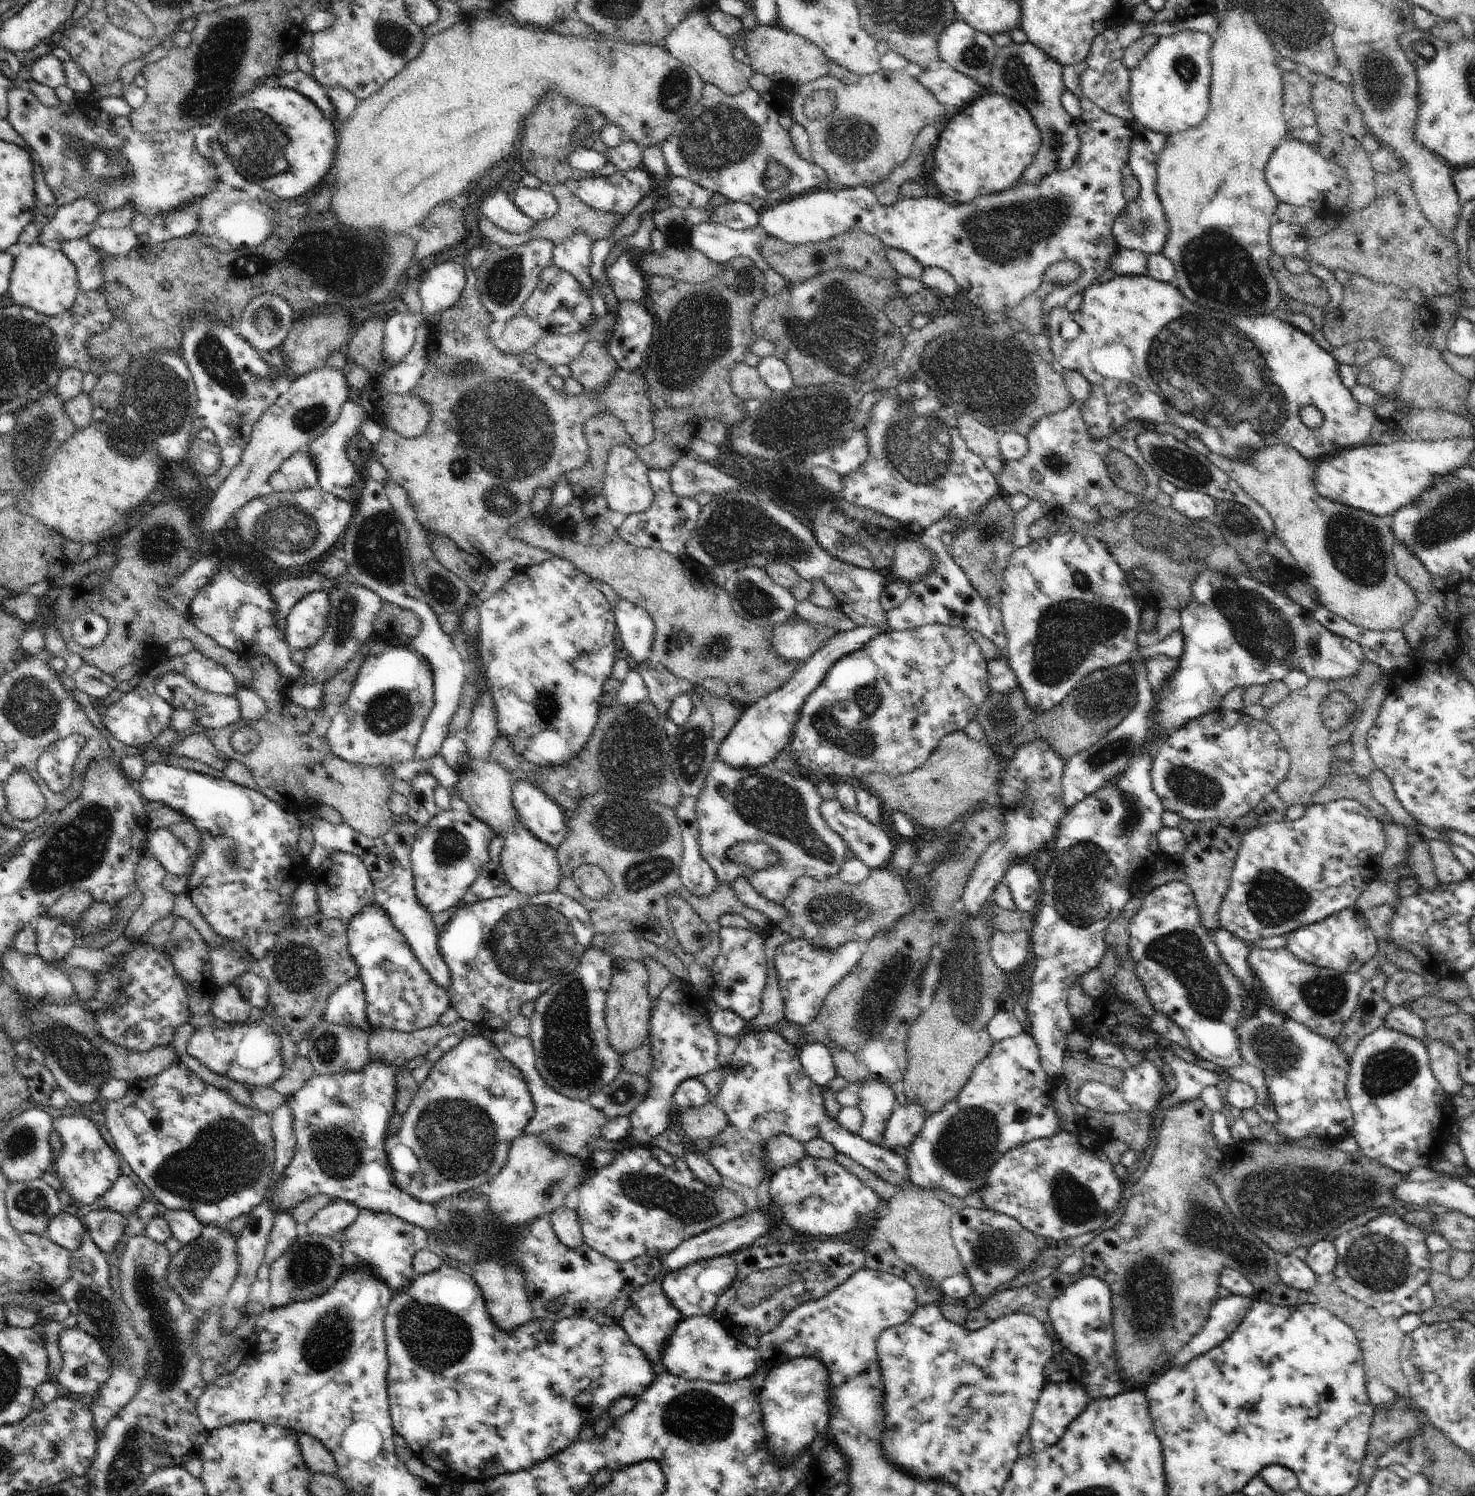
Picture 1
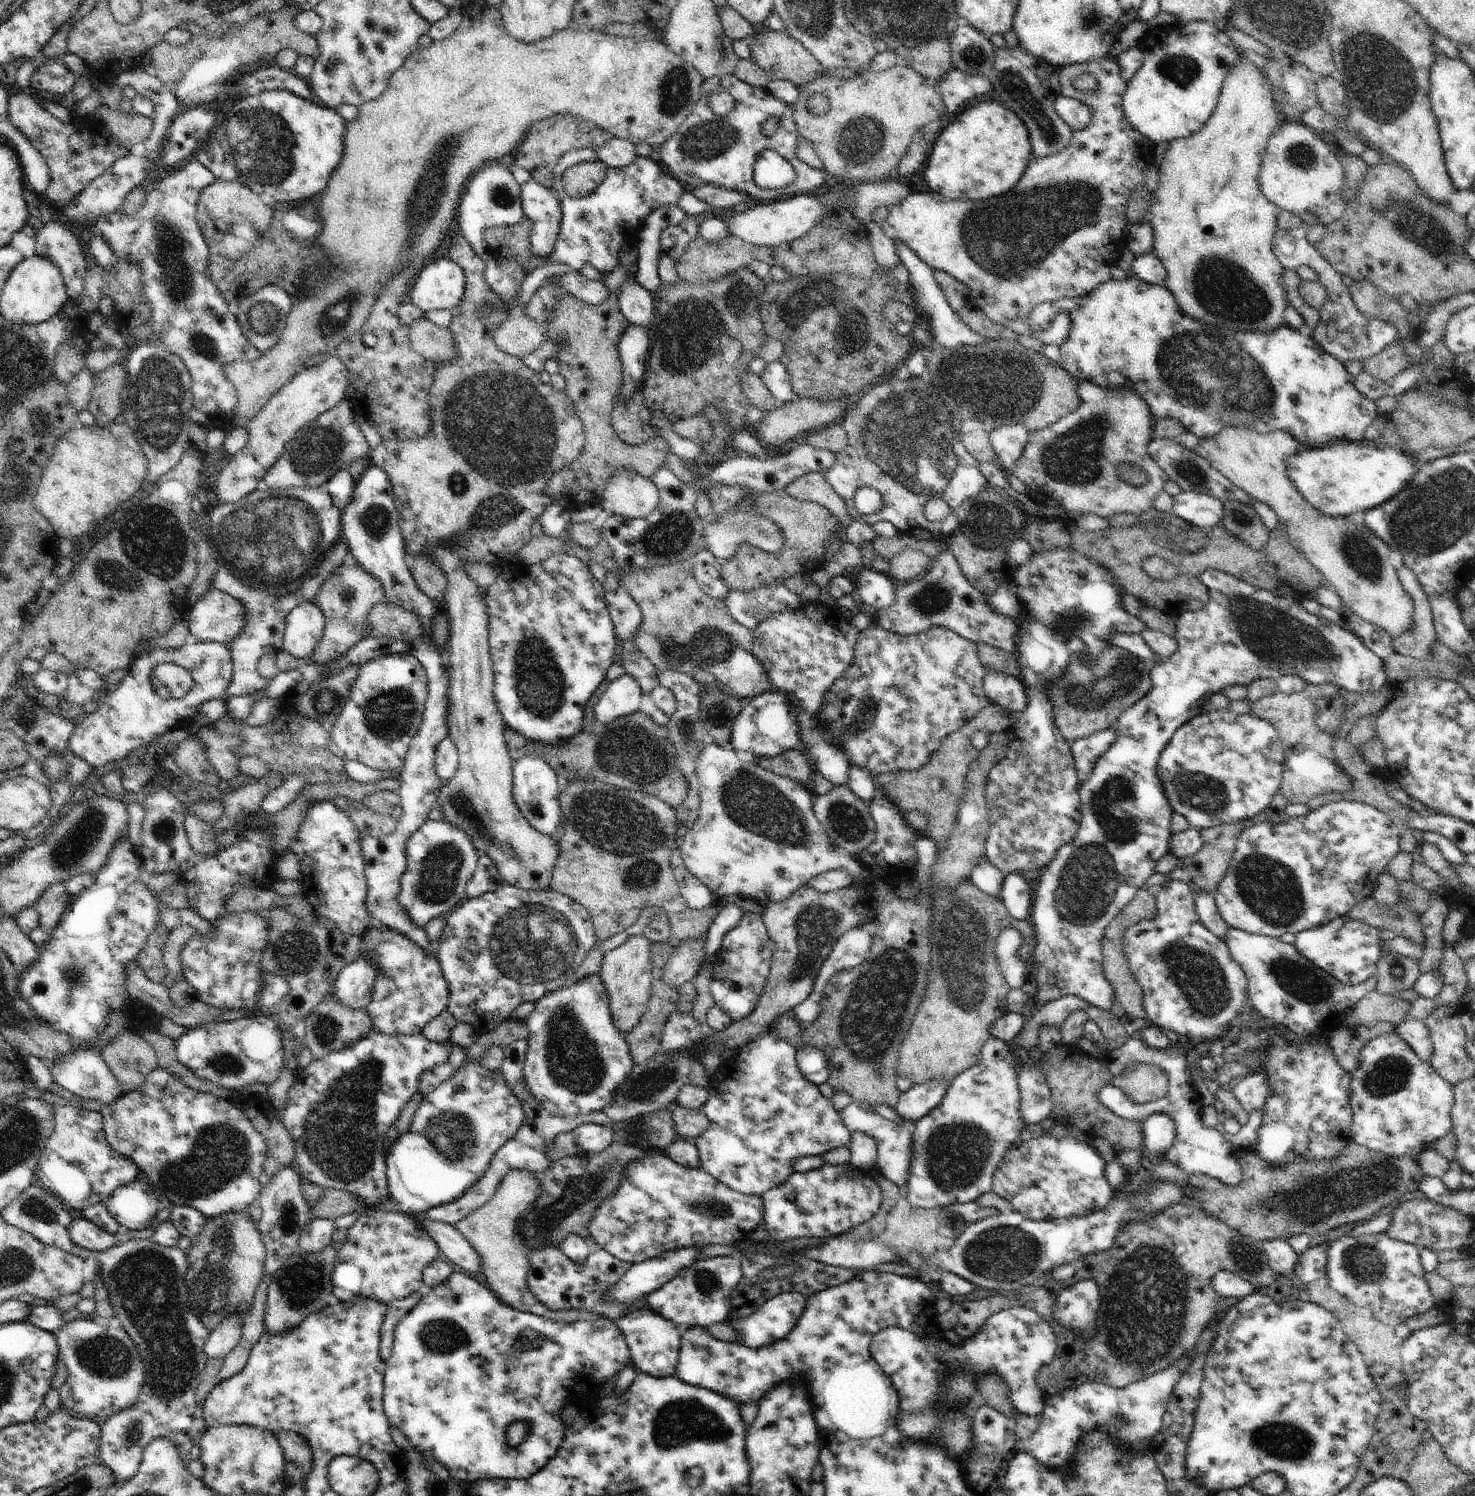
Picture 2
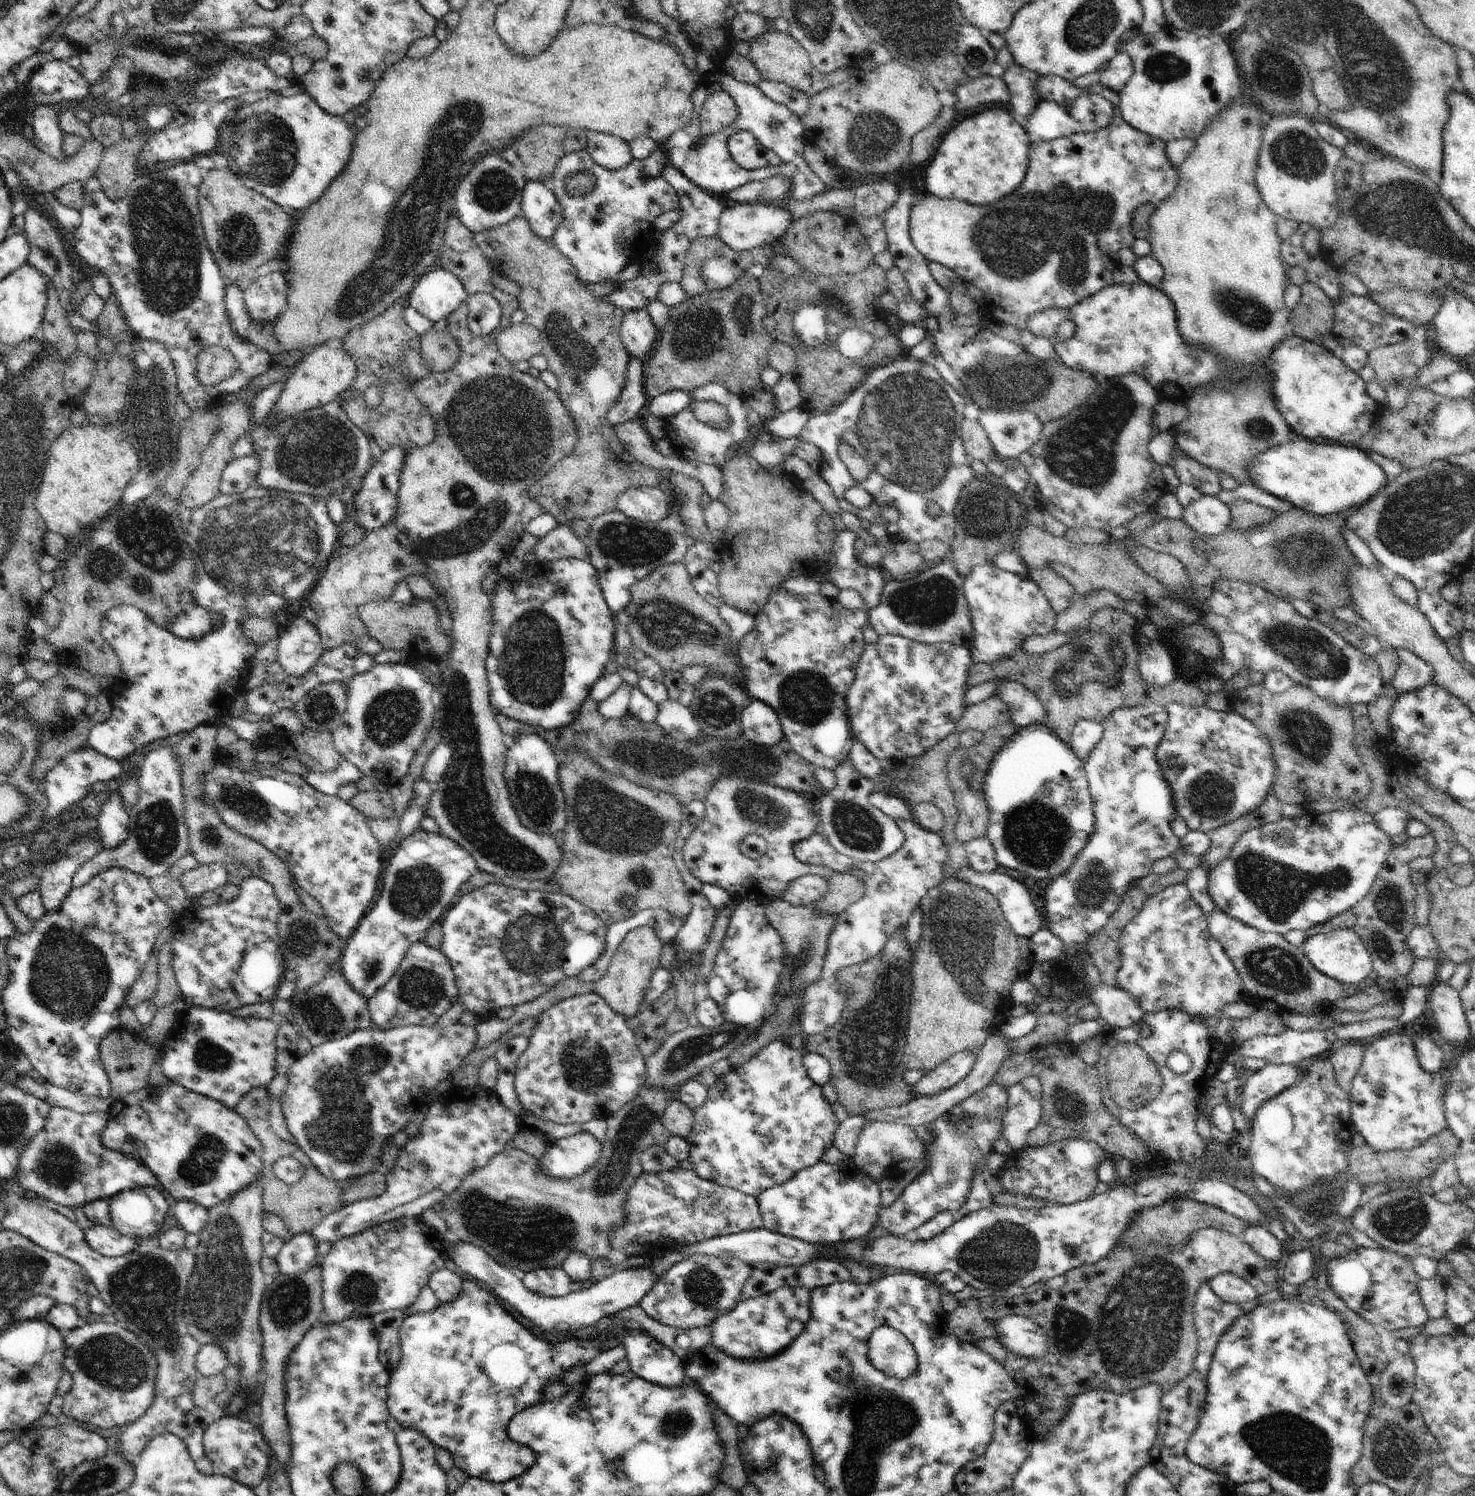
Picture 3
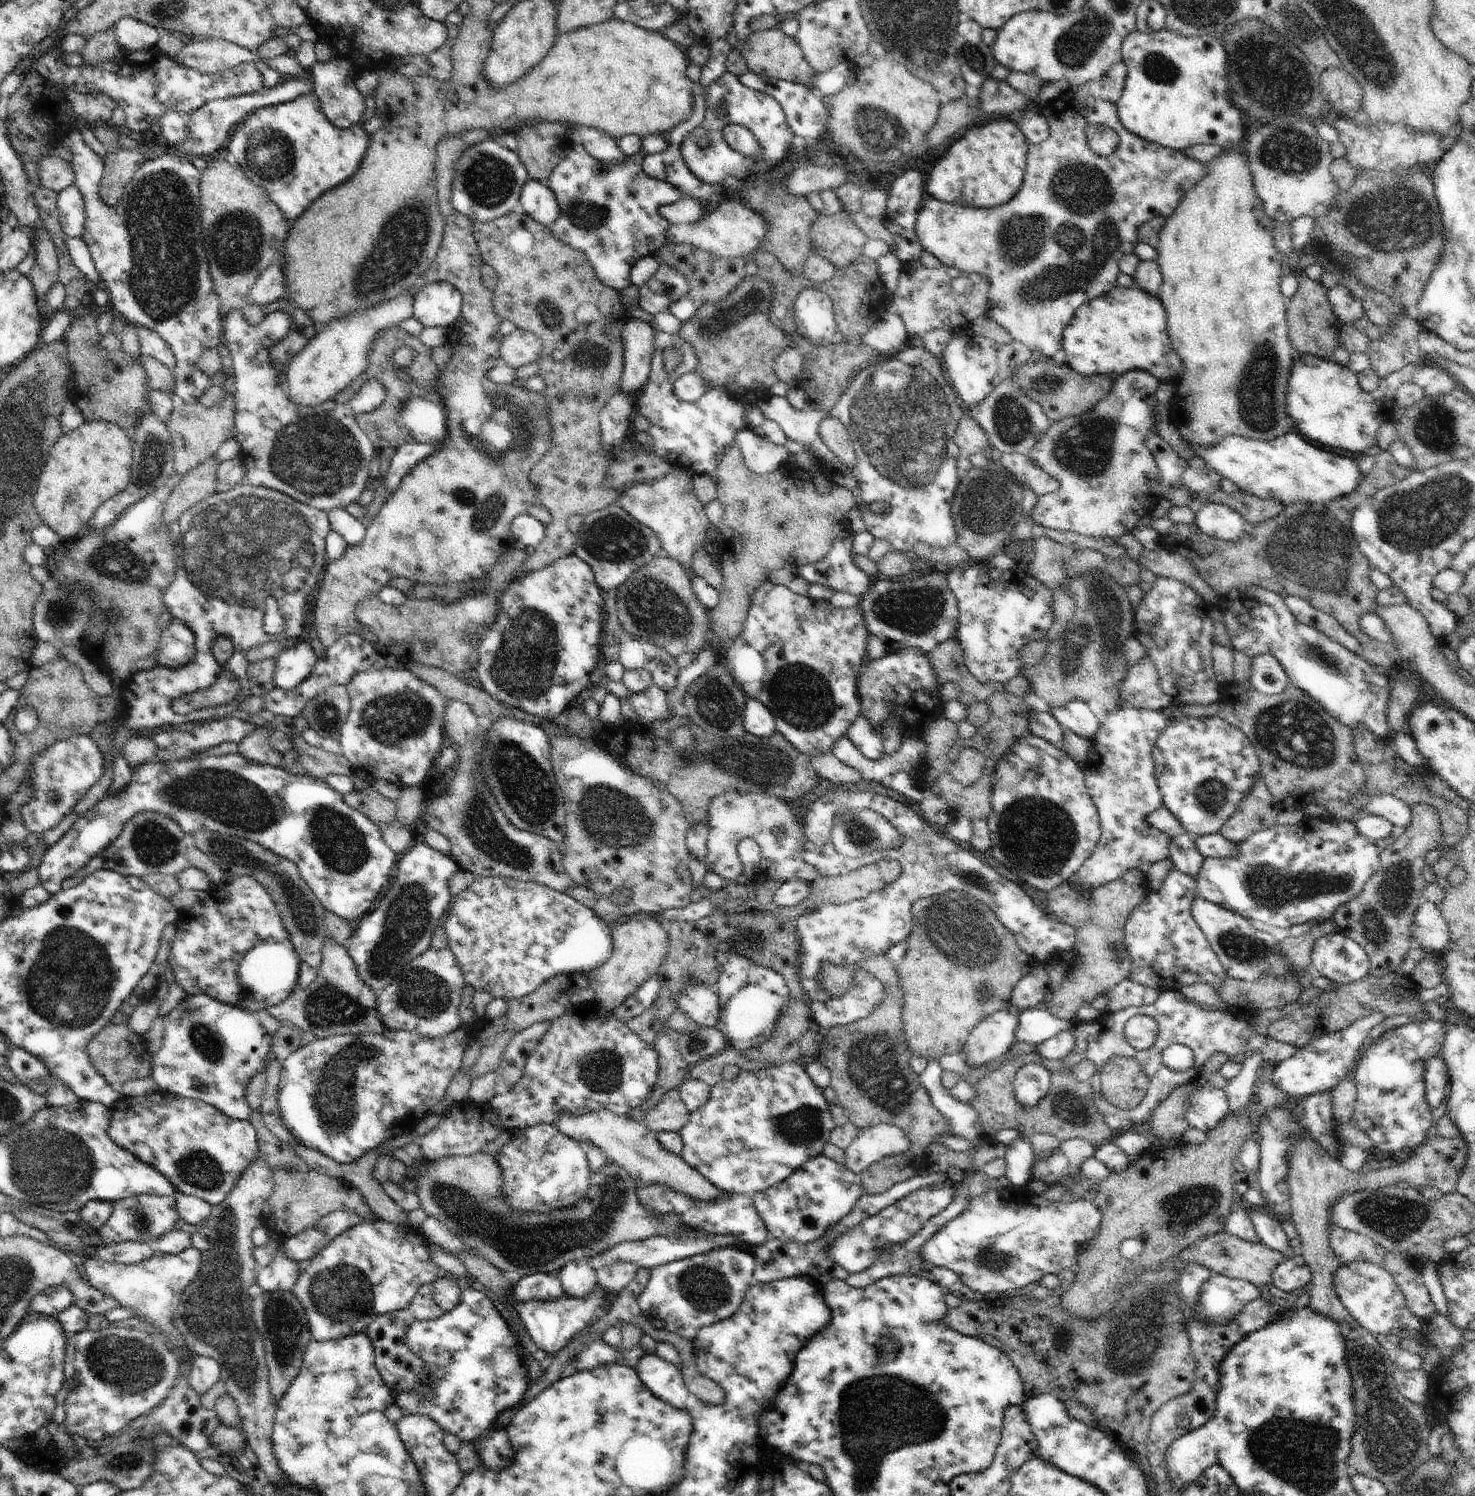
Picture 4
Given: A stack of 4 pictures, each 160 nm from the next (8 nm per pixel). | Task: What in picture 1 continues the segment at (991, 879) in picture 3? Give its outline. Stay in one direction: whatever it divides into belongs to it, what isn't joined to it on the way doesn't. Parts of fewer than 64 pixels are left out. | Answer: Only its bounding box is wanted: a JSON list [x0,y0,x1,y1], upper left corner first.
[1001,860,1043,913]

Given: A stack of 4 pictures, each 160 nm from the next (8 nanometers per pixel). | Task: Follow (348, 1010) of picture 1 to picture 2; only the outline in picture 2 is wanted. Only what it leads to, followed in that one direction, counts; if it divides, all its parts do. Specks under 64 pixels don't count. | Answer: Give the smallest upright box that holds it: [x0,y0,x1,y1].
[334,951,376,1009]

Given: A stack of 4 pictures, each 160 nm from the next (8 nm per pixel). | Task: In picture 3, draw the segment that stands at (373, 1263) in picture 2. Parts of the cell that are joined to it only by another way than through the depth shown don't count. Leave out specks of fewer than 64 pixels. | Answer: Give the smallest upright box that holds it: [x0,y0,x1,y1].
[318,1216,446,1324]

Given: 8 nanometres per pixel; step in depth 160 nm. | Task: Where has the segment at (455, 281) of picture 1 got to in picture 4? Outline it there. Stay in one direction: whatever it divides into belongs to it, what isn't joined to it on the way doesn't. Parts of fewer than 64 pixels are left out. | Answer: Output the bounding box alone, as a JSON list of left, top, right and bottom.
[413,282,461,328]

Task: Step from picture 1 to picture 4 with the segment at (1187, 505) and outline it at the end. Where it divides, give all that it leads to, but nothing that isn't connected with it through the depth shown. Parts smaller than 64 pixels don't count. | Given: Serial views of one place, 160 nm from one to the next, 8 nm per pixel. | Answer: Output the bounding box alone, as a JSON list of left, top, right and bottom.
[1195,502,1255,542]

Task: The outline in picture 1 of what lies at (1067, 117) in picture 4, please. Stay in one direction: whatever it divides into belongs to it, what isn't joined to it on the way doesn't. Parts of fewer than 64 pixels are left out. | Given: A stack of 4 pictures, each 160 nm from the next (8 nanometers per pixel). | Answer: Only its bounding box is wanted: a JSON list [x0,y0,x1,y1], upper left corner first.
[758,61,1139,315]

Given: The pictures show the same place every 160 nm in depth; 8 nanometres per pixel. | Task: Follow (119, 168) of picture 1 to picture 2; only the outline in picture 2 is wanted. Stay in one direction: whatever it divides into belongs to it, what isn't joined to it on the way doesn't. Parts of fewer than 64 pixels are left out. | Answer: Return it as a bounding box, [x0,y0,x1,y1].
[8,91,130,206]

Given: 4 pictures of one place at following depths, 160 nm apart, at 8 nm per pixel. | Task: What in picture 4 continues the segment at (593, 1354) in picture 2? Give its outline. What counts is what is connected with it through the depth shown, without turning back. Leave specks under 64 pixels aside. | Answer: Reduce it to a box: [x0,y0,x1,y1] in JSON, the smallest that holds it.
[395,1285,528,1470]

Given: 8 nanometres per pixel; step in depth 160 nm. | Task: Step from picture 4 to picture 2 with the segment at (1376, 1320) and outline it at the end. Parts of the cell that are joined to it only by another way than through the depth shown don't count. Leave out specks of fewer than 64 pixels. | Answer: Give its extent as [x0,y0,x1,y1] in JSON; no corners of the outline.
[1326,1233,1435,1328]

